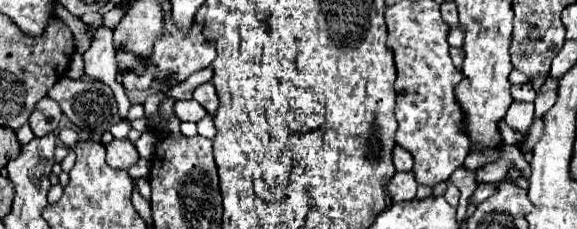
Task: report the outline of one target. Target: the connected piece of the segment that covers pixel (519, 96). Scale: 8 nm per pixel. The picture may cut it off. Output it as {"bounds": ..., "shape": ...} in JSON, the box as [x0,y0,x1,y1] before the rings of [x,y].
{"bounds":[510,82,536,102],"shape":[[[526,82],[526,84],[514,84],[510,88],[510,92],[512,92],[512,98],[518,100],[518,102],[534,102],[534,94],[536,94],[536,90],[532,88],[530,82]]]}

